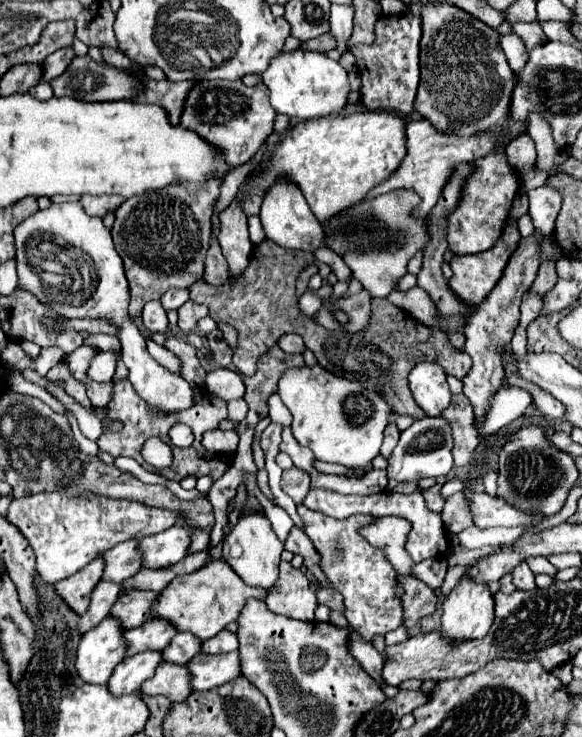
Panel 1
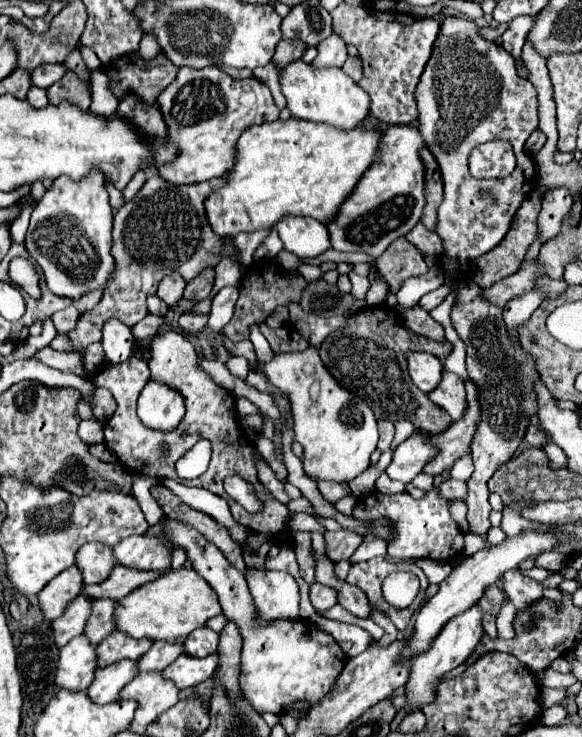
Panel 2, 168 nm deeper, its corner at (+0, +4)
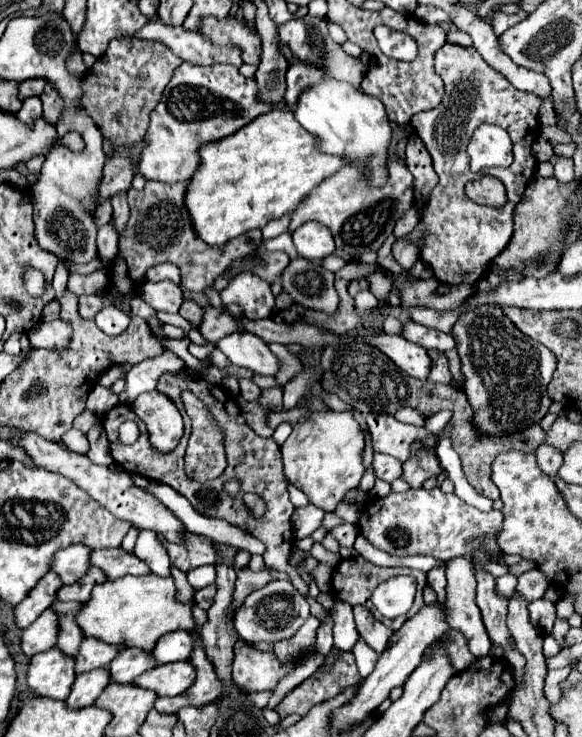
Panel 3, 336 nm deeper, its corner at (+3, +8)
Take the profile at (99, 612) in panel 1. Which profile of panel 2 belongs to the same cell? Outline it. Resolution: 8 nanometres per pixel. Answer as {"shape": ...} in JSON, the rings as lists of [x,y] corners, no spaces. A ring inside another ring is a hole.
{"shape":[[[89,595],[75,597],[75,601],[71,603],[71,607],[67,607],[63,617],[57,617],[51,623],[53,633],[55,633],[55,643],[63,647],[67,645],[67,641],[81,635],[85,631],[89,615],[91,615],[91,597]]]}

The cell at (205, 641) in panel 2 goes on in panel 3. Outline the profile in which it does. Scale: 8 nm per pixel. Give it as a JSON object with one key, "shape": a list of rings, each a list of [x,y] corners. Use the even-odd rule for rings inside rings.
{"shape":[[[172,631],[160,637],[150,655],[154,659],[154,667],[158,667],[174,661],[186,661],[190,651],[192,651],[192,635],[188,631]]]}

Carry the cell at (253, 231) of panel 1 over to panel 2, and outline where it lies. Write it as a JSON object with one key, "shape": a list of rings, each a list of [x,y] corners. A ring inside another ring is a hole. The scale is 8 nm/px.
{"shape":[[[271,227],[259,229],[255,233],[239,233],[239,235],[233,237],[233,247],[235,247],[239,263],[243,267],[247,267],[247,265],[253,263],[253,255],[255,255],[257,247],[265,241],[265,237],[269,235],[269,231],[271,231]]]}

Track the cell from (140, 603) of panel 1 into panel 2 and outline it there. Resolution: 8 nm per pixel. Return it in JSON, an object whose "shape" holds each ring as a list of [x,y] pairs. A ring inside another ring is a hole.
{"shape":[[[95,599],[93,601],[93,613],[91,613],[91,617],[87,621],[87,629],[85,629],[87,637],[91,637],[91,641],[99,643],[117,629],[117,623],[115,623],[117,605],[119,605],[119,601],[113,601],[113,599]]]}

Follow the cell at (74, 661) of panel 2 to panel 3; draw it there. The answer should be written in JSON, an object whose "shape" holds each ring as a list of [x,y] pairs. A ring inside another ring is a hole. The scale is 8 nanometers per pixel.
{"shape":[[[56,647],[44,653],[36,653],[34,657],[30,657],[26,669],[28,689],[40,697],[60,701],[66,699],[76,677],[72,661],[74,657],[64,657],[64,653],[60,653]]]}

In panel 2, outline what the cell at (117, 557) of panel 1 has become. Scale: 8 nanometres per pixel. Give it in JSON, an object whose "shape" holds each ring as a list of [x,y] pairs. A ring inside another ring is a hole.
{"shape":[[[87,543],[83,545],[83,549],[79,549],[75,565],[83,569],[85,585],[95,585],[103,583],[111,575],[117,561],[113,555],[113,547],[107,547],[103,543]]]}

